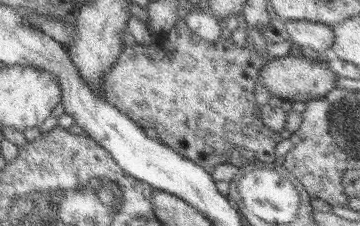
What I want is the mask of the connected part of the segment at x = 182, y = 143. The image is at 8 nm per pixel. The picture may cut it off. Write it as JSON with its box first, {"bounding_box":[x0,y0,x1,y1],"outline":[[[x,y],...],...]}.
{"bounding_box":[100,18,282,172],"outline":[[[179,18],[167,33],[156,37],[155,42],[123,46],[114,64],[103,74],[100,88],[107,103],[132,119],[140,128],[153,129],[157,140],[184,159],[189,159],[208,172],[223,164],[239,169],[254,165],[254,161],[274,161],[276,157],[273,157],[273,150],[282,140],[279,132],[264,126],[260,105],[256,104],[254,98],[258,73],[263,63],[265,61],[260,55],[236,46],[229,38],[219,38],[213,43],[203,41],[185,26],[183,18]]]}

